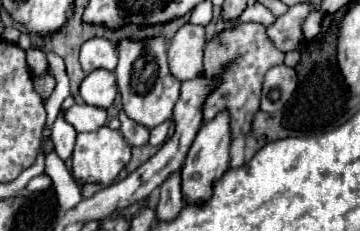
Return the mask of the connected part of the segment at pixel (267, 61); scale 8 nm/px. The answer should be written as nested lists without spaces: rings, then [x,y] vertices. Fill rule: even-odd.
[[[237,24],[231,30],[225,30],[221,34],[221,40],[211,40],[205,46],[205,74],[207,76],[219,76],[221,86],[207,98],[207,104],[203,108],[203,120],[211,120],[217,112],[229,110],[231,112],[231,128],[233,138],[239,134],[247,134],[251,130],[253,114],[259,110],[259,96],[261,96],[261,84],[263,76],[269,68],[283,64],[285,54],[279,52],[271,40],[267,40],[265,26],[261,24]],[[227,62],[233,62],[229,68],[223,68]]]

